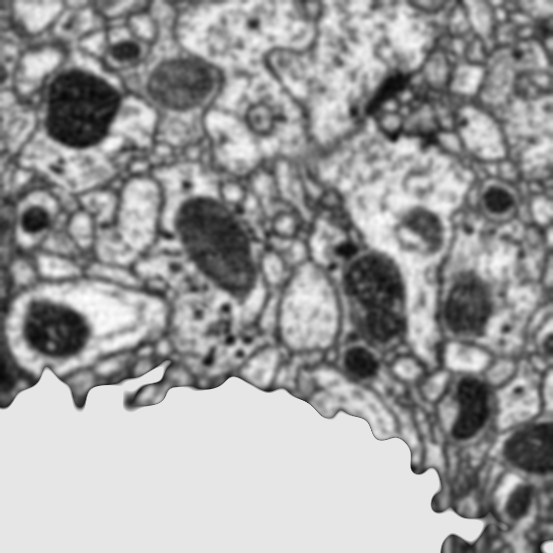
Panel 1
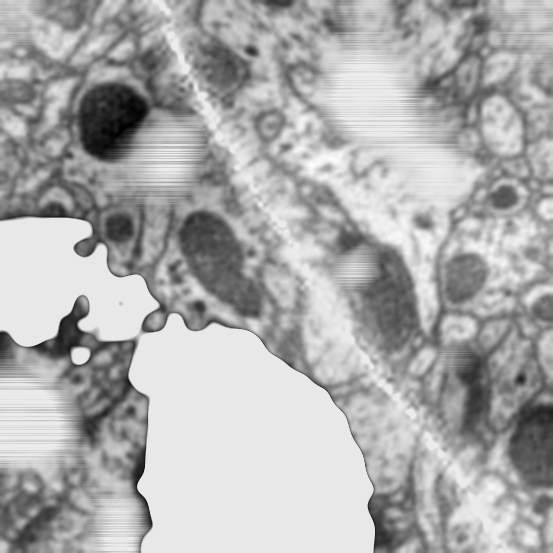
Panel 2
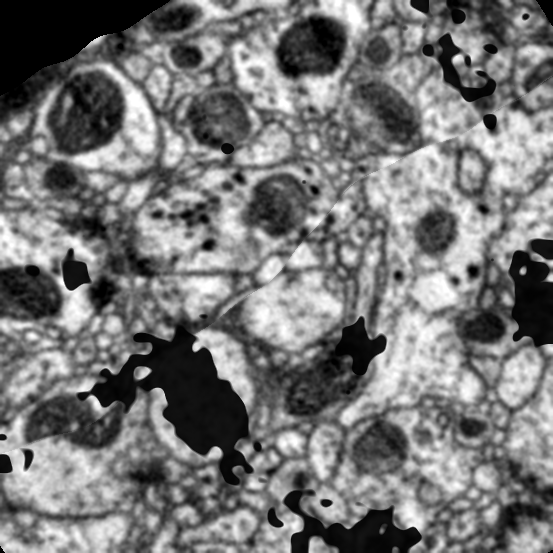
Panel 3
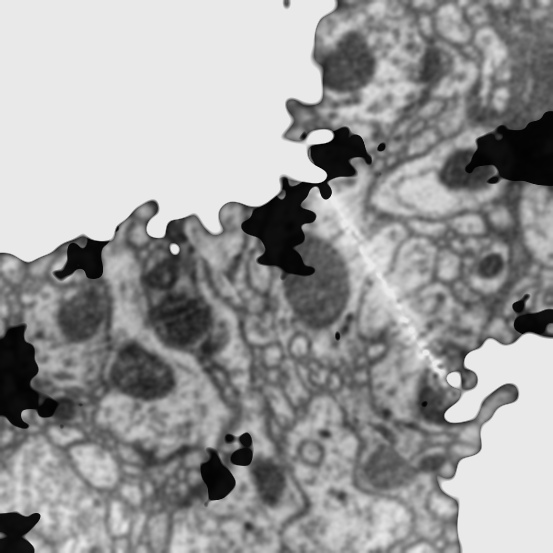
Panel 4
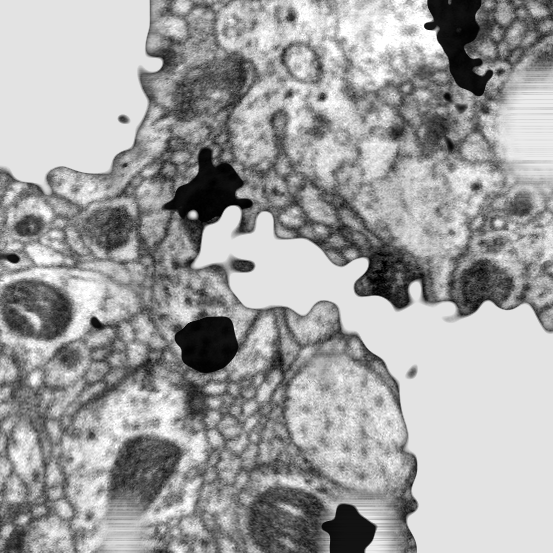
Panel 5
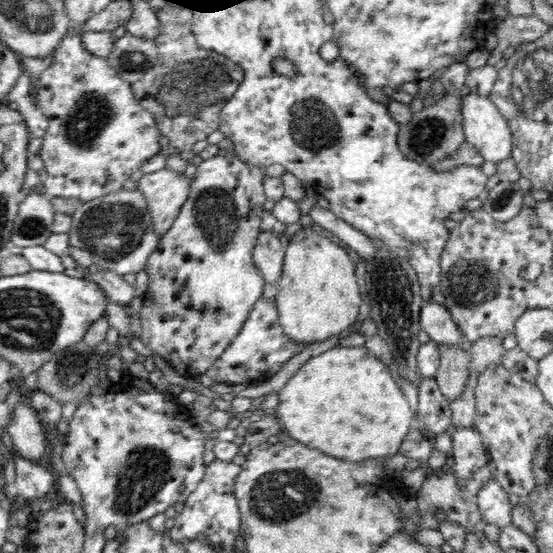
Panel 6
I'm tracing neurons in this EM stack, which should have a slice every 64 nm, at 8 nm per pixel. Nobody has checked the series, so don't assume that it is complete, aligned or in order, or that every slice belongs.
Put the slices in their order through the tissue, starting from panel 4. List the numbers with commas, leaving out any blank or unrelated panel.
4, 1, 2, 5, 3, 6

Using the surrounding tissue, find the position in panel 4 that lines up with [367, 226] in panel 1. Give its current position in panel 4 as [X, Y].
[199, 369]

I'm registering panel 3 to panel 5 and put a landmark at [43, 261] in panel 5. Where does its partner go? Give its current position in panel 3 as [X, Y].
[150, 91]

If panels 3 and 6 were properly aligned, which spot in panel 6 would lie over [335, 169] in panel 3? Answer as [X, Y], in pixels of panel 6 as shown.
[216, 147]

